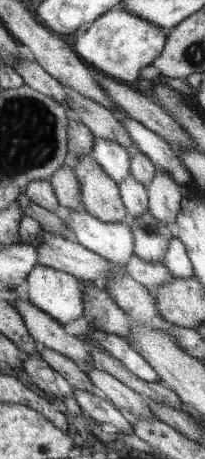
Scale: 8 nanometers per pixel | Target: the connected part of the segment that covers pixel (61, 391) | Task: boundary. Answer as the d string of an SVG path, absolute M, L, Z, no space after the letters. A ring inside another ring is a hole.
M25 356L23 371L29 381L45 392L51 392L58 400L63 400L68 395L73 396L75 388L61 374L55 372L41 357Z

